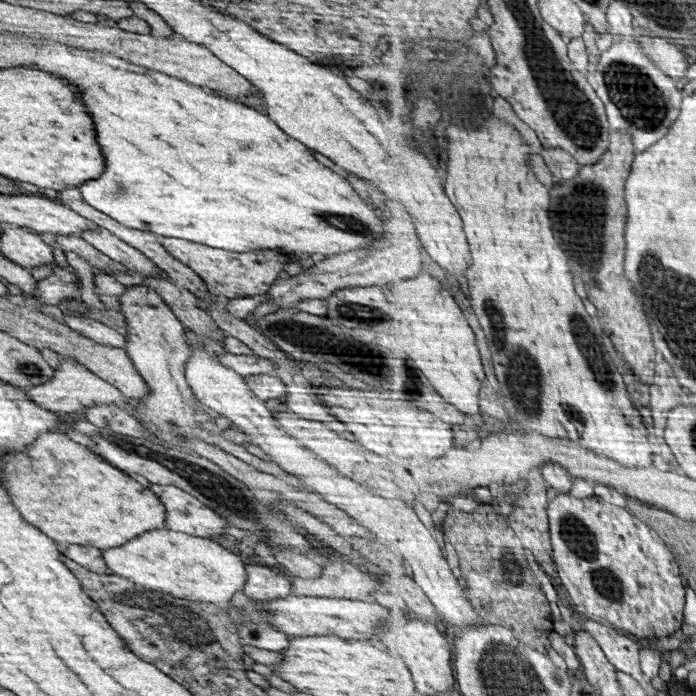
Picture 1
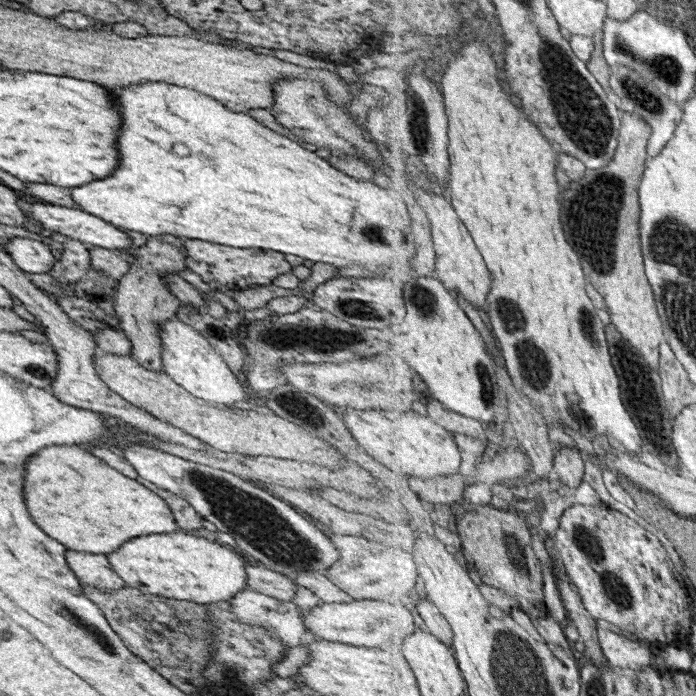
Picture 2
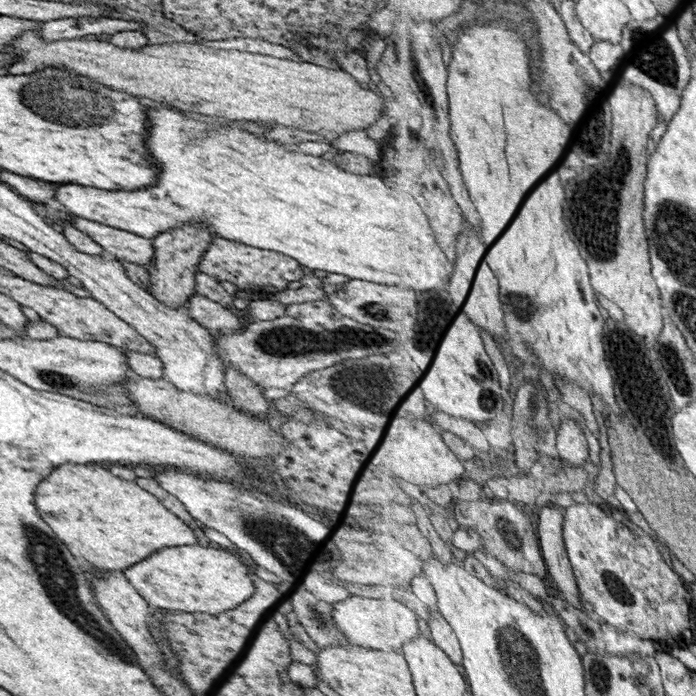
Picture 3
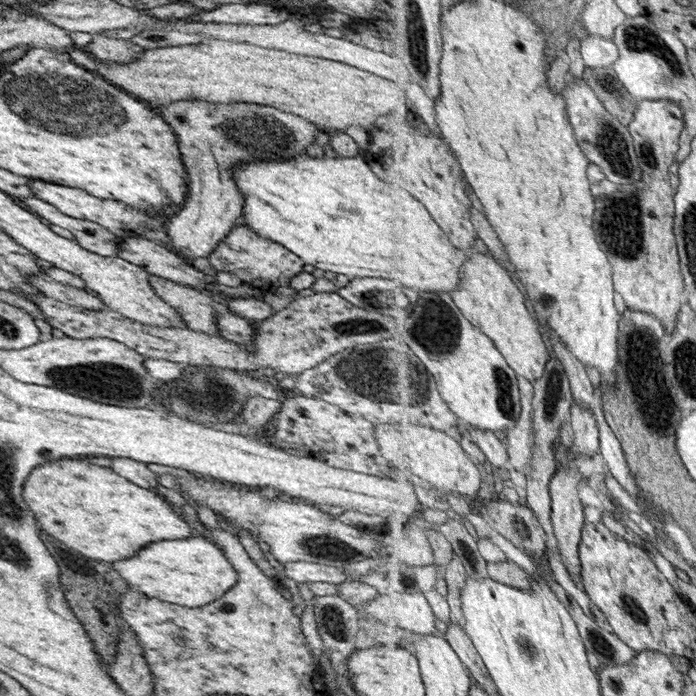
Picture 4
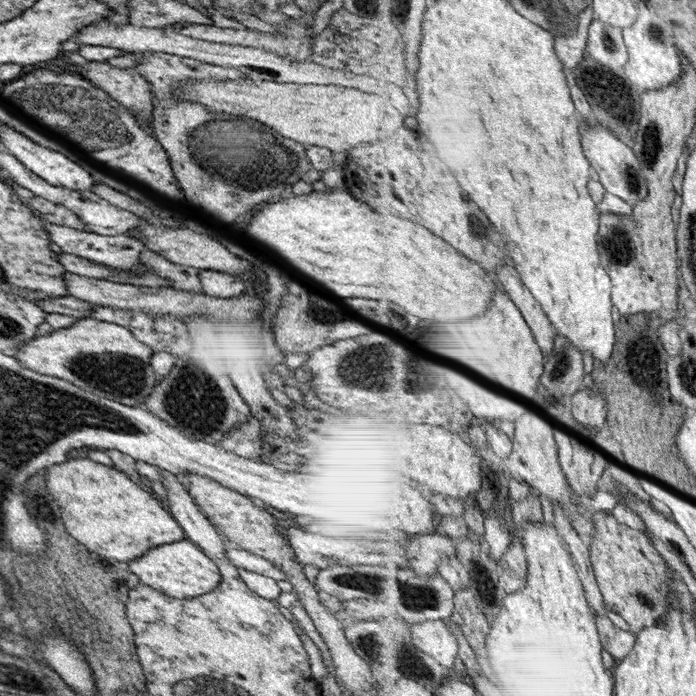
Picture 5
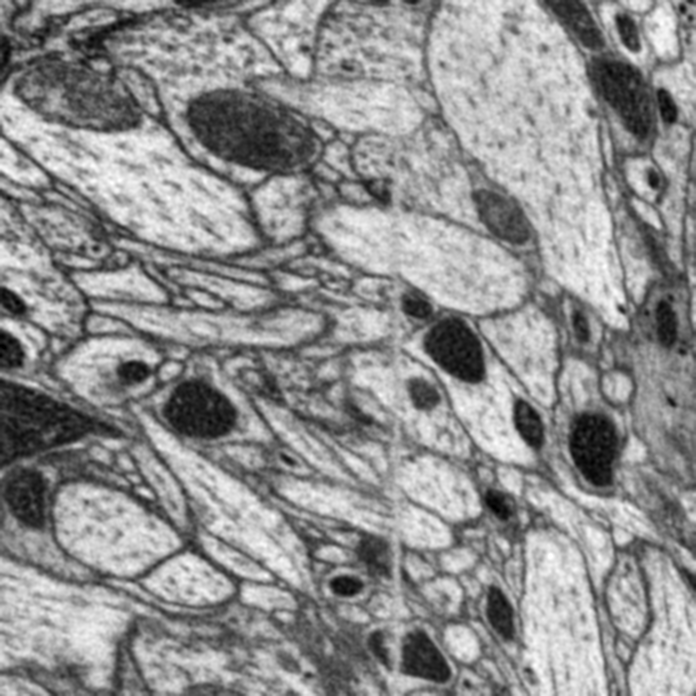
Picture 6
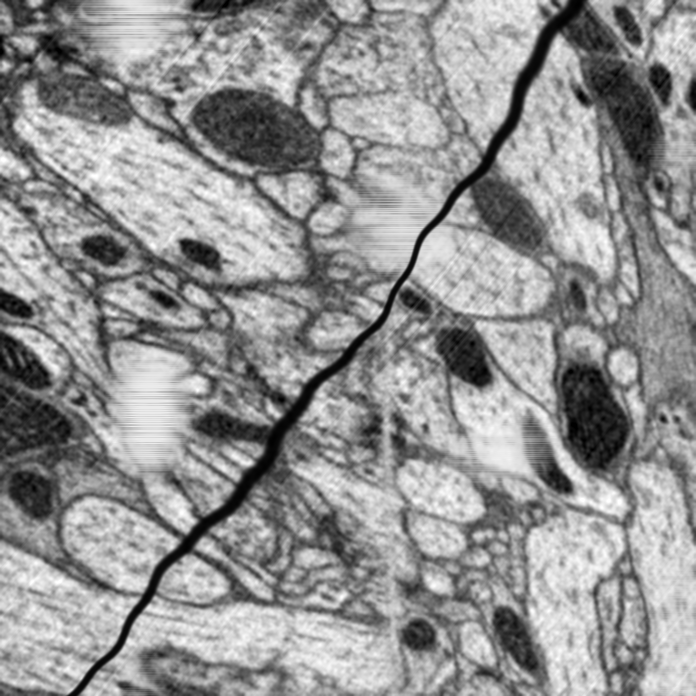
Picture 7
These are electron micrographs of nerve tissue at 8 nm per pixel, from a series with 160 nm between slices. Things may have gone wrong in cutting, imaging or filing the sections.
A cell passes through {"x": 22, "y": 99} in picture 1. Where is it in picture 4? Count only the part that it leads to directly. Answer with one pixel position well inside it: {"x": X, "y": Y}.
{"x": 25, "y": 126}

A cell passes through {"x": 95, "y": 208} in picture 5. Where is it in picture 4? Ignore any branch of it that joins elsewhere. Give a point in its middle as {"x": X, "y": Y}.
{"x": 88, "y": 235}

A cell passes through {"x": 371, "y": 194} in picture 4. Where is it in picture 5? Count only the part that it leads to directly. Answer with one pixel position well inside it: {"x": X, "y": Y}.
{"x": 326, "y": 244}

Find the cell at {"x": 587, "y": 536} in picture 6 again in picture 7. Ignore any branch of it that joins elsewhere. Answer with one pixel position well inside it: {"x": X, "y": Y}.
{"x": 611, "y": 591}

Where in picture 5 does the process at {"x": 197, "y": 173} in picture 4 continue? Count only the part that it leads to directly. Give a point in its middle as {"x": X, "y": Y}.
{"x": 228, "y": 166}

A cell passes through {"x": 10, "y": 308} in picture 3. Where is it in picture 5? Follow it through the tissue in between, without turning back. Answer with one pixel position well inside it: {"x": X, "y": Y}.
{"x": 4, "y": 321}

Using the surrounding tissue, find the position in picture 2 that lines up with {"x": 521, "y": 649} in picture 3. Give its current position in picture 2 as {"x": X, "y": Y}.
{"x": 528, "y": 654}

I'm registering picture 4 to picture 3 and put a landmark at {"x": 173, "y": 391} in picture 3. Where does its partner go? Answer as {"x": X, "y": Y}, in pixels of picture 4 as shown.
{"x": 175, "y": 384}

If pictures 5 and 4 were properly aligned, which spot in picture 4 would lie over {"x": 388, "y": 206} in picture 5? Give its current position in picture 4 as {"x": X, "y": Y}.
{"x": 399, "y": 187}

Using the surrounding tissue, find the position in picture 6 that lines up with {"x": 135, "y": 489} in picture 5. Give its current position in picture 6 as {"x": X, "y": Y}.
{"x": 133, "y": 496}

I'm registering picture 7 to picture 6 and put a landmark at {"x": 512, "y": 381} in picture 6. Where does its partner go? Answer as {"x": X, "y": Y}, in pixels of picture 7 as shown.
{"x": 505, "y": 376}

